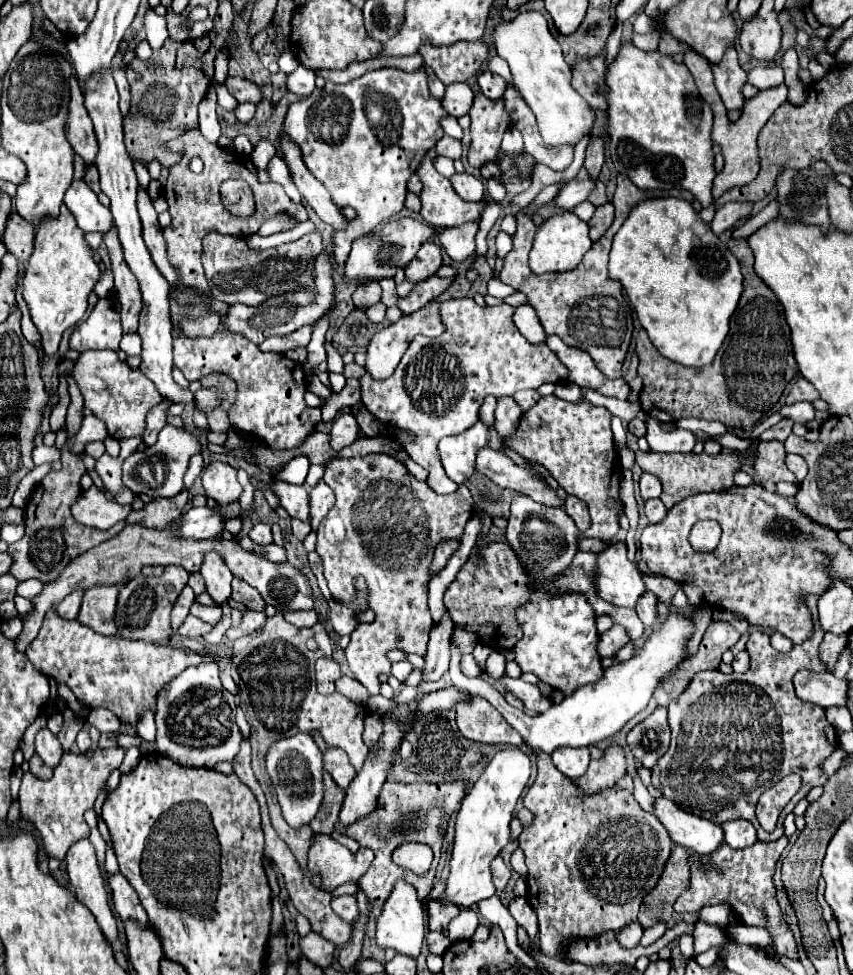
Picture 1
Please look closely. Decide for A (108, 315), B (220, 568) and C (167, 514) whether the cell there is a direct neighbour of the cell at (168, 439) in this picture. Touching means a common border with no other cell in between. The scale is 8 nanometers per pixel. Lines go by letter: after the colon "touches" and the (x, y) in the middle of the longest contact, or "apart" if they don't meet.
A: apart
B: apart
C: touches (170, 496)

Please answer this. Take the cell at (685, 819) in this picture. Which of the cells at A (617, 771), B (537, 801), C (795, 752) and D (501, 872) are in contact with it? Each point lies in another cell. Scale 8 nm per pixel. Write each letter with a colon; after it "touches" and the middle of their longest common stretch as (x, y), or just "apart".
A: apart
B: touches (664, 828)
C: touches (689, 812)
D: apart

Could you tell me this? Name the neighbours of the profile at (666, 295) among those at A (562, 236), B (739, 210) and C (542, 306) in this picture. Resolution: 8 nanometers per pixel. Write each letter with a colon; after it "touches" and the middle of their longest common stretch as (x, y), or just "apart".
A: apart
B: touches (712, 231)
C: touches (611, 248)

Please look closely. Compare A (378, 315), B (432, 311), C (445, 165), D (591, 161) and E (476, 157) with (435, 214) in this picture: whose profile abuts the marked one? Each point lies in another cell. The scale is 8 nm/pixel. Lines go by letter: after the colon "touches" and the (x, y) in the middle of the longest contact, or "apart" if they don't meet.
A: apart
B: apart
C: touches (438, 170)
D: apart
E: apart

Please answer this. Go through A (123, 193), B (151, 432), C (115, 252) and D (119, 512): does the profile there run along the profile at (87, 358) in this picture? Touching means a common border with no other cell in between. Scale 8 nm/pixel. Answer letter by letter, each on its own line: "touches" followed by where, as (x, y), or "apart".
A: touches (152, 382)
B: touches (147, 415)
C: apart
D: apart

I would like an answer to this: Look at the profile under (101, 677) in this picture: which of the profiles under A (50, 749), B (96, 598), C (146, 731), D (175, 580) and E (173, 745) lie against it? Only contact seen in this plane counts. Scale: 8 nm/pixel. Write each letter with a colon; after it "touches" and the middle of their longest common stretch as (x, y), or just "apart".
A: apart
B: touches (95, 631)
C: touches (140, 713)
D: touches (143, 639)
E: touches (176, 676)

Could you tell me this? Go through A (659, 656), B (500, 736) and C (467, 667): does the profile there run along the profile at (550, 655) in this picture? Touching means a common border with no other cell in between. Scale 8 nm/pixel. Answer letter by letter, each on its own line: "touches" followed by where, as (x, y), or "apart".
A: touches (586, 684)
B: apart
C: apart

